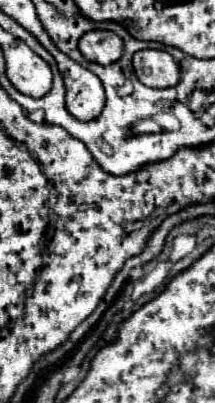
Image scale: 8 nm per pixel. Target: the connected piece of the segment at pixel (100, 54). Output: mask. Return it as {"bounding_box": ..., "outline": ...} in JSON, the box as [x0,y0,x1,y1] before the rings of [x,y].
{"bounding_box":[80,30,124,64],"outline":[[[92,30],[80,38],[80,52],[86,60],[98,64],[112,64],[124,54],[124,42],[110,30]]]}

